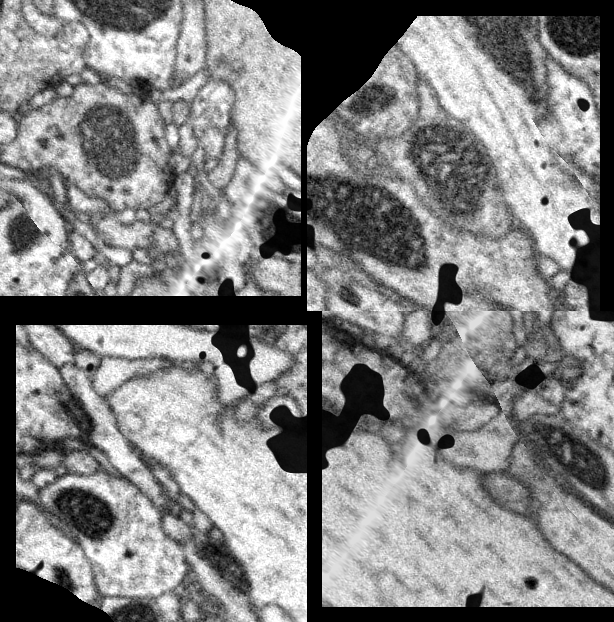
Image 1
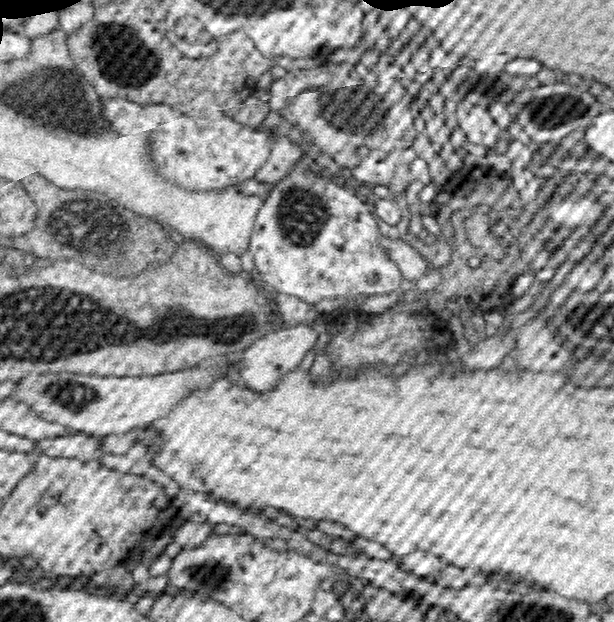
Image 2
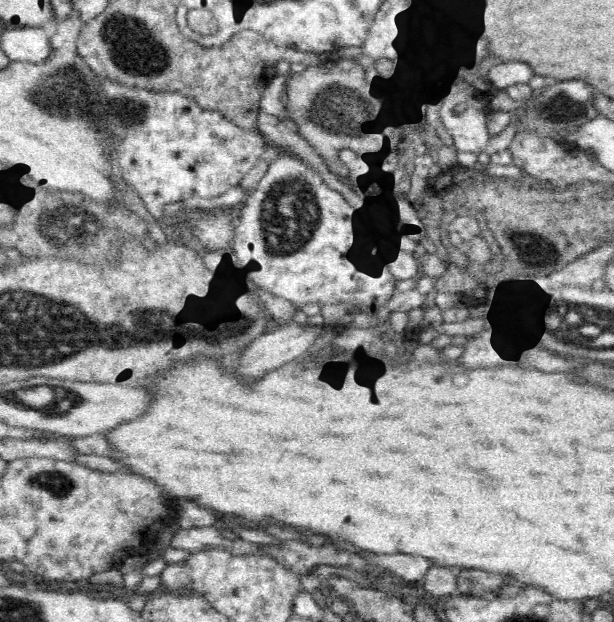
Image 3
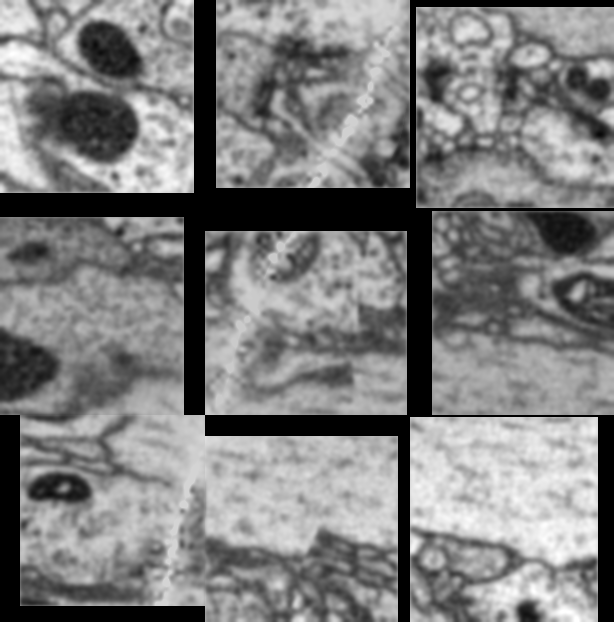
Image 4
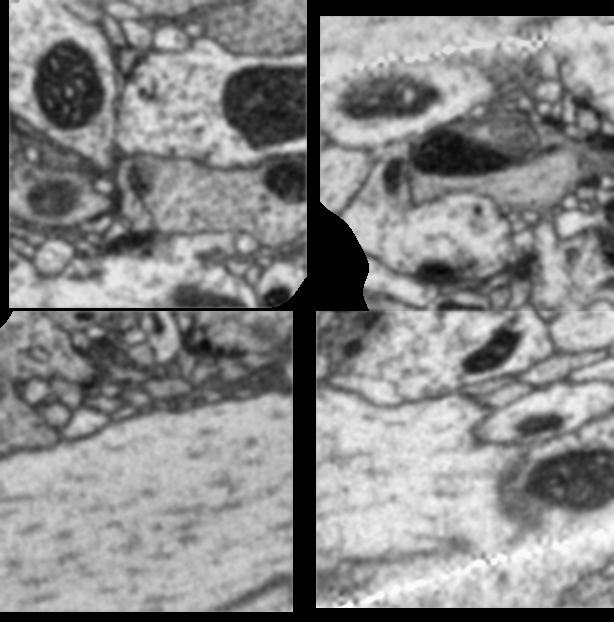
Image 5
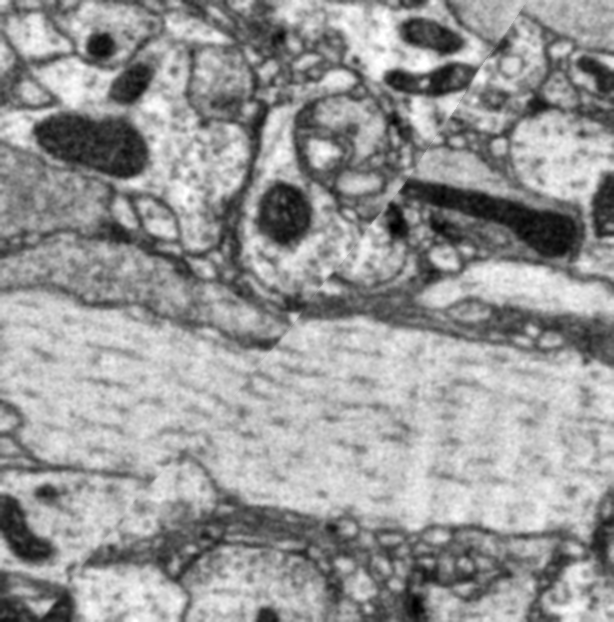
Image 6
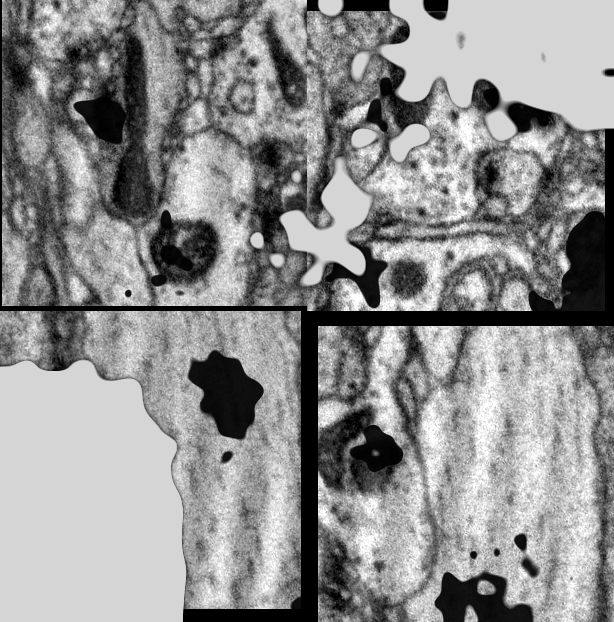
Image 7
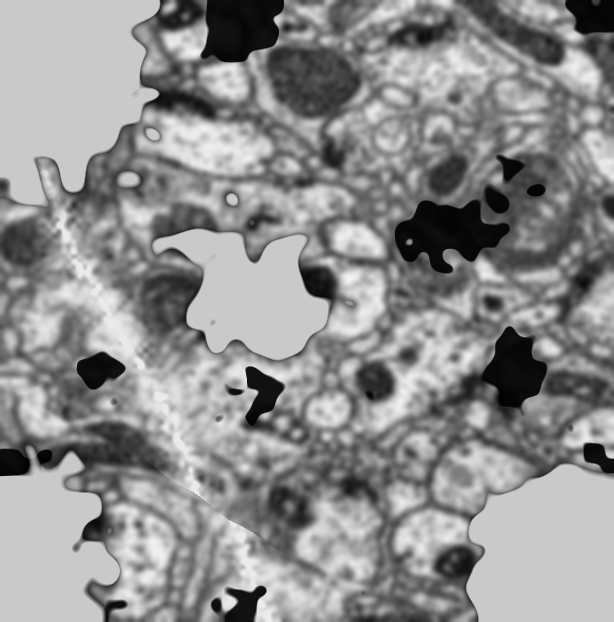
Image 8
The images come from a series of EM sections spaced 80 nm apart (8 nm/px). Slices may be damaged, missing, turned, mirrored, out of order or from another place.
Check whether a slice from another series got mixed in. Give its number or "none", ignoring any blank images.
8

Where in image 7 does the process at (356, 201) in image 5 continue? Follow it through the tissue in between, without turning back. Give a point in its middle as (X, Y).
(196, 251)

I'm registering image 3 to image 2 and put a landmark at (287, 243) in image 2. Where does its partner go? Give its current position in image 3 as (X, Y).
(274, 247)

